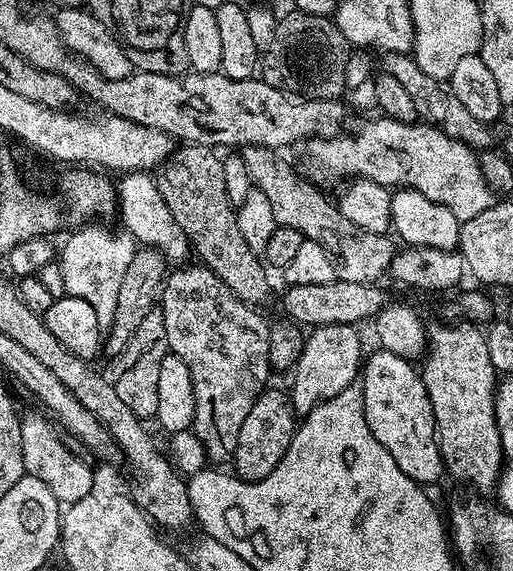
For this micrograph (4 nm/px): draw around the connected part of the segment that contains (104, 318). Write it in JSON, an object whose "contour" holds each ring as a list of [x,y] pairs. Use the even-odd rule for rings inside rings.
{"contour":[[[86,226],[79,228],[84,230],[68,236],[57,261],[64,277],[65,295],[85,300],[93,312],[97,312],[100,327],[106,328],[111,325],[113,312],[117,312],[117,291],[137,246],[126,233],[110,234],[103,226]]]}

